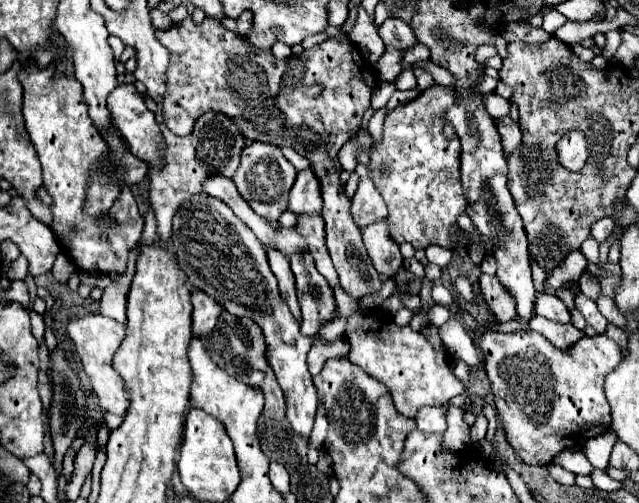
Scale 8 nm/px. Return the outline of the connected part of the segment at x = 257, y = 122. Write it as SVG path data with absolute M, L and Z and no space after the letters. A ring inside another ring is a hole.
M187 18L179 24L173 24L165 32L157 30L157 40L161 40L161 44L165 44L173 52L173 64L169 68L167 92L163 100L163 118L165 118L167 128L175 132L177 136L185 136L191 132L197 116L201 116L207 110L215 110L237 120L237 126L241 126L241 132L243 136L247 136L247 140L259 140L265 144L281 142L281 146L287 144L295 148L301 156L305 156L311 162L311 168L315 170L315 176L321 184L323 202L325 202L321 210L321 216L325 220L325 240L327 240L327 248L335 264L335 270L339 274L341 288L353 300L361 300L369 294L377 294L383 286L383 280L381 280L381 274L371 264L367 248L361 240L361 230L351 216L351 198L345 194L345 186L339 180L341 164L337 160L339 148L357 130L365 110L371 106L369 98L377 84L375 70L367 60L363 60L361 48L353 44L349 38L343 38L343 40L329 38L323 44L303 50L299 56L291 54L285 60L277 60L271 50L255 48L245 38L227 30L221 22L211 20L211 18L205 18L201 26L195 26L193 20ZM313 84L321 86L321 94L317 98L309 98L305 94L305 90Z

